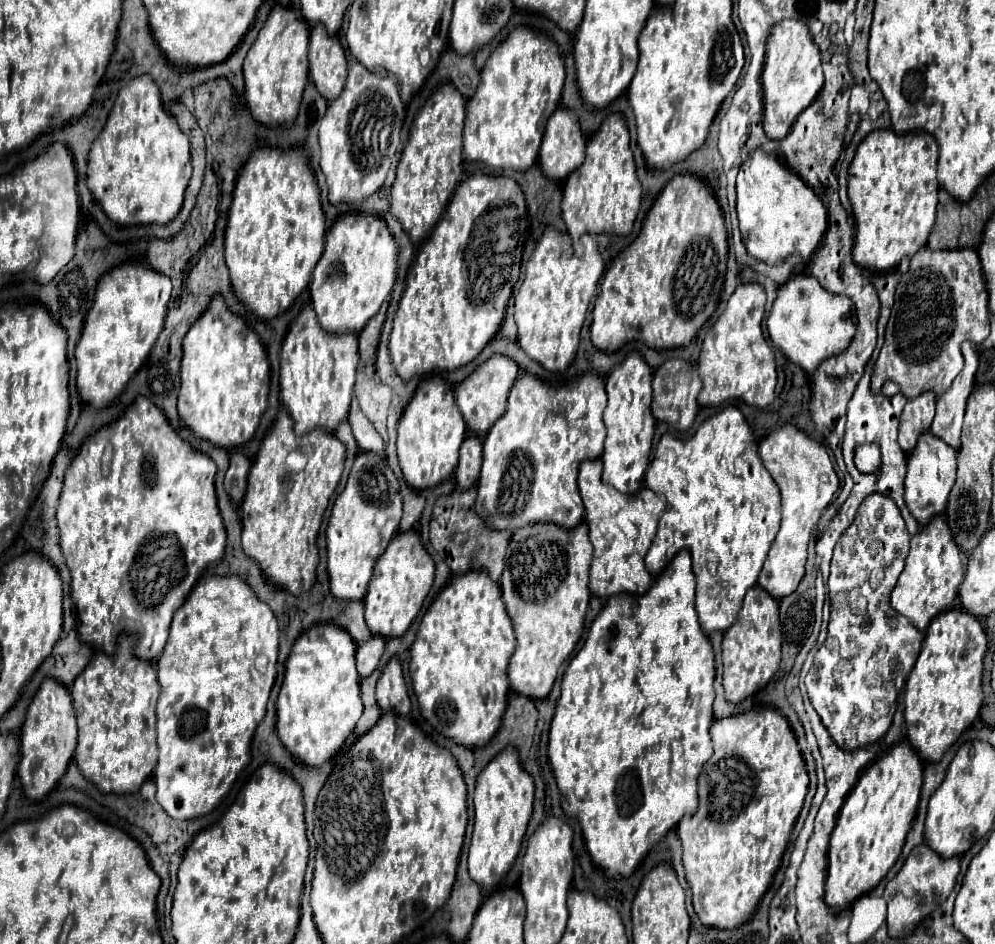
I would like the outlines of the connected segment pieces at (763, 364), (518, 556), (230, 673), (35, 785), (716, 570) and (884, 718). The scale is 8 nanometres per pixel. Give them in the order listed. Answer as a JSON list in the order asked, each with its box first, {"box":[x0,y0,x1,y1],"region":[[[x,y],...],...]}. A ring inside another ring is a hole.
[{"box":[698,283,778,407],"region":[[[758,283],[740,285],[732,293],[724,313],[706,335],[698,357],[698,373],[704,383],[698,395],[700,405],[720,405],[726,399],[742,399],[748,405],[766,407],[774,401],[778,375],[774,351],[762,333],[764,305],[766,291]]]},{"box":[502,523,592,699],"region":[[[548,523],[532,525],[518,529],[512,535],[506,553],[506,571],[502,575],[502,599],[514,623],[514,633],[518,641],[508,667],[508,681],[516,693],[530,699],[546,699],[550,695],[550,689],[558,675],[558,667],[574,651],[584,629],[584,615],[590,601],[588,589],[590,561],[592,561],[592,543],[588,539],[586,523],[580,523],[574,529],[562,529],[558,525]]]},{"box":[154,575,278,819],"region":[[[230,575],[230,577],[204,577],[196,583],[196,587],[192,589],[192,593],[188,595],[186,603],[176,611],[174,621],[172,621],[172,629],[164,647],[164,653],[158,657],[156,661],[156,673],[158,673],[158,683],[160,683],[160,697],[158,697],[158,707],[156,707],[156,729],[158,729],[158,761],[154,767],[154,783],[158,787],[158,803],[162,805],[162,809],[174,817],[174,819],[194,819],[194,817],[202,817],[208,815],[210,811],[214,811],[222,799],[230,793],[238,773],[250,763],[250,747],[252,747],[252,737],[256,727],[260,725],[260,721],[266,715],[266,703],[270,697],[270,689],[276,681],[276,657],[278,657],[278,621],[276,615],[272,613],[272,609],[260,601],[256,597],[256,593],[250,589],[250,585],[246,585],[240,577]]]},{"box":[18,679,76,799],"region":[[[44,679],[40,691],[34,695],[26,721],[22,725],[22,761],[18,765],[18,777],[28,799],[44,799],[66,773],[74,749],[76,749],[76,715],[72,707],[72,697],[66,687],[54,683],[54,679]]]},{"box":[646,405,780,633],"region":[[[728,405],[708,417],[690,439],[662,435],[654,459],[646,471],[646,487],[666,497],[666,511],[658,525],[658,535],[646,553],[646,569],[658,575],[666,569],[668,559],[680,549],[688,549],[696,573],[696,611],[704,633],[726,631],[738,619],[742,599],[750,587],[758,583],[758,575],[766,561],[768,549],[780,529],[780,489],[758,459],[756,437],[744,415]]]},{"box":[806,495,922,751],"region":[[[870,495],[856,513],[854,523],[840,537],[828,579],[830,589],[830,623],[828,637],[816,653],[814,665],[806,675],[806,691],[812,707],[820,715],[834,743],[844,751],[864,749],[878,743],[896,713],[896,699],[904,687],[908,673],[912,671],[918,651],[922,647],[922,633],[890,607],[890,593],[904,569],[910,549],[910,535],[906,531],[900,509],[884,495]]]}]

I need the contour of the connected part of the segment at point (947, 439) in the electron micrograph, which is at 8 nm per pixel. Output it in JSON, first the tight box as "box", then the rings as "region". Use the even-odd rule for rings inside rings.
{"box":[930,341,978,449],"region":[[[969,341],[960,347],[964,366],[958,379],[954,379],[950,391],[938,397],[936,401],[936,417],[930,433],[942,439],[946,445],[960,449],[960,433],[962,433],[962,417],[966,409],[966,399],[974,389],[974,373],[978,369],[978,355]]]}

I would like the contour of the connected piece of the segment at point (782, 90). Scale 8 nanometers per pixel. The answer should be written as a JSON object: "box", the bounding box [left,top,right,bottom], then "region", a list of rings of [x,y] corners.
{"box":[762,19,824,139],"region":[[[786,19],[772,27],[766,43],[766,61],[762,71],[764,85],[764,131],[770,139],[784,139],[796,117],[814,101],[824,85],[820,49],[812,39],[808,25],[800,19]]]}

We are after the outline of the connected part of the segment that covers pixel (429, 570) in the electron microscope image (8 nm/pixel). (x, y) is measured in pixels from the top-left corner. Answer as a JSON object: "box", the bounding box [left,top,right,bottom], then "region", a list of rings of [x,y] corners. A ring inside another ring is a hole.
{"box":[364,531,436,639],"region":[[[408,531],[406,535],[398,533],[390,541],[388,551],[378,557],[374,575],[368,585],[368,593],[364,597],[364,607],[366,607],[364,617],[372,635],[390,639],[390,637],[402,637],[410,629],[414,617],[420,613],[422,603],[432,587],[434,569],[436,569],[434,561],[422,547],[414,531]]]}

